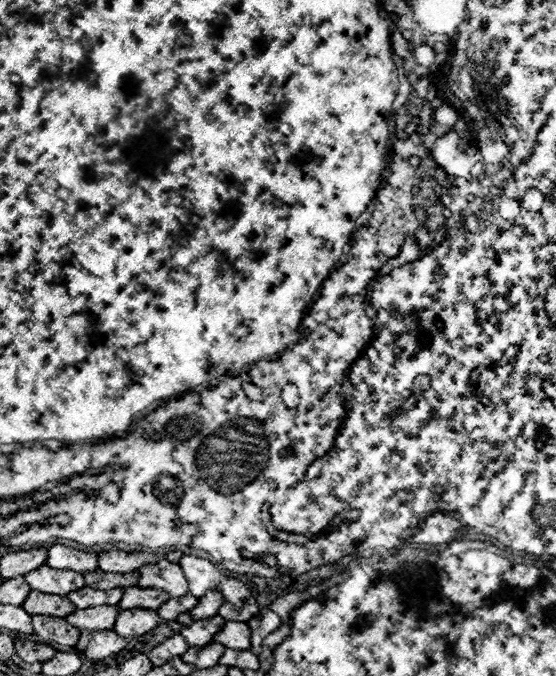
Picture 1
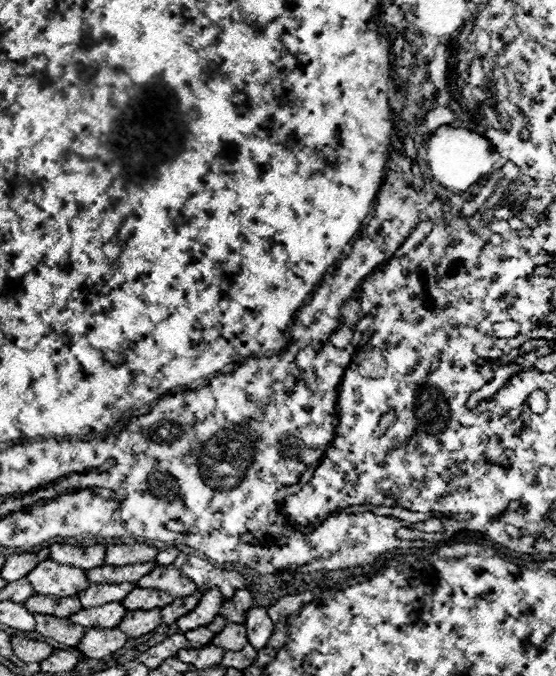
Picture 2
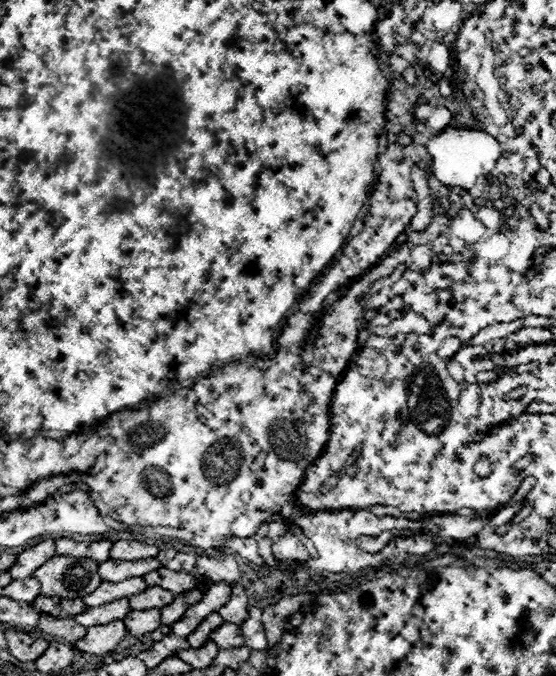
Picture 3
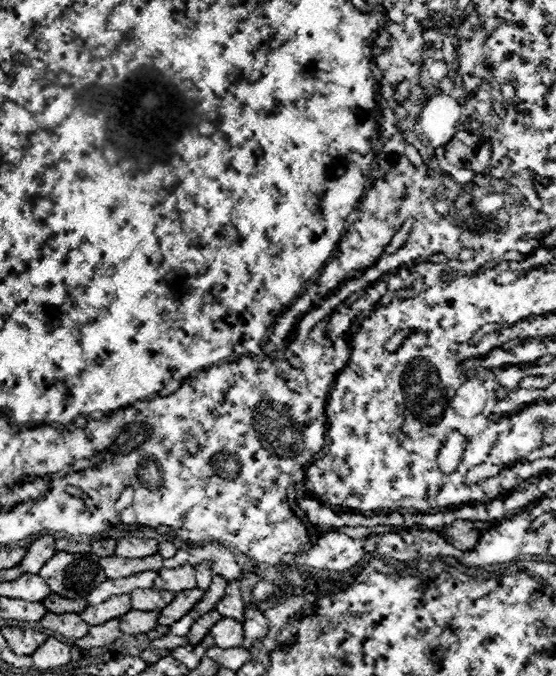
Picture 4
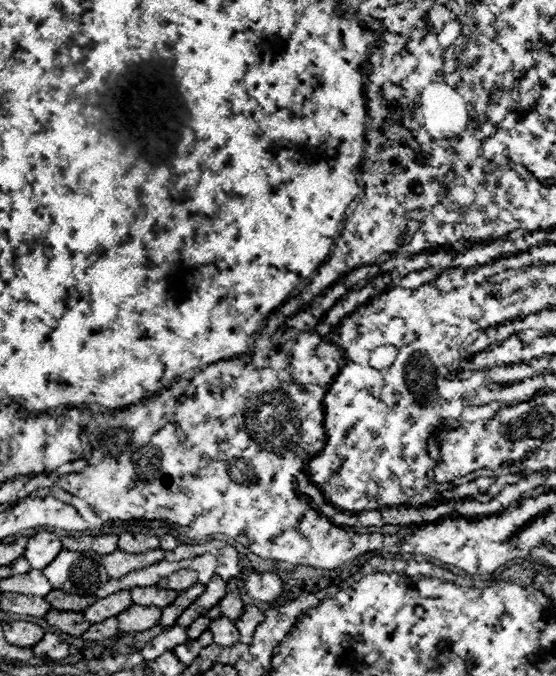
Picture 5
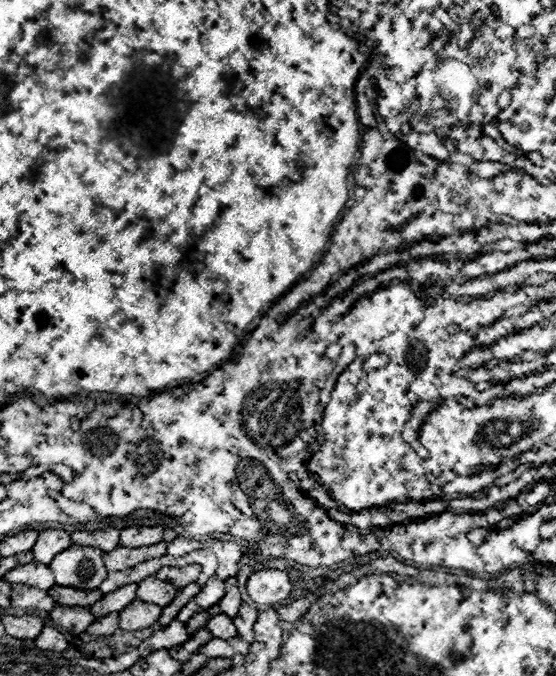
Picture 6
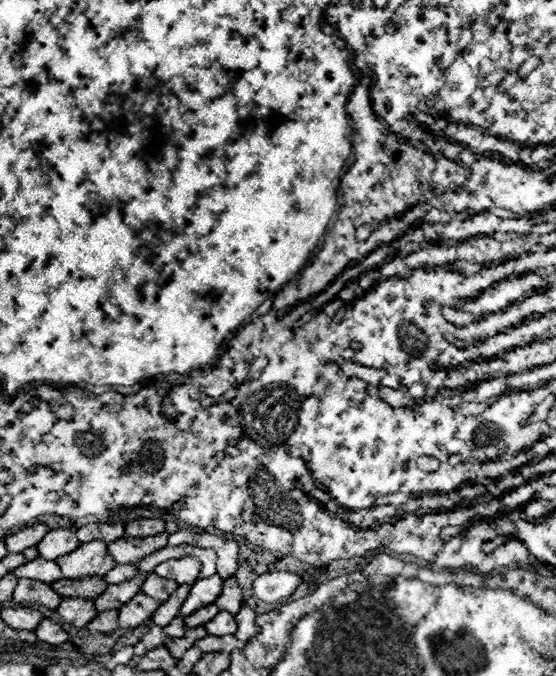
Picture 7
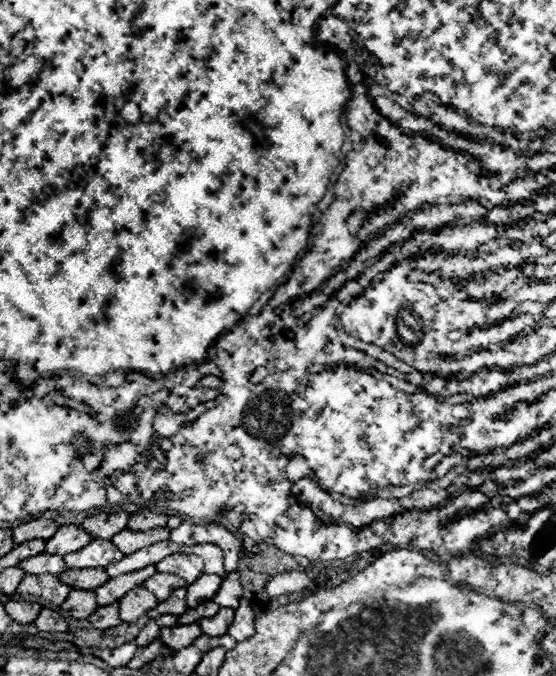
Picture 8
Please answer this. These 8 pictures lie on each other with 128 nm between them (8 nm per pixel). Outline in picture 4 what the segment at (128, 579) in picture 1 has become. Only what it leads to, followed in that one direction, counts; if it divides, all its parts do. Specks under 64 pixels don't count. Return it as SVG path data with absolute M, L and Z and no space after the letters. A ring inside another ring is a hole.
M152 554L152 558L100 558L100 566L106 572L108 578L116 580L116 578L128 578L132 574L138 572L146 572L146 570L160 570L162 568L162 556L160 554Z

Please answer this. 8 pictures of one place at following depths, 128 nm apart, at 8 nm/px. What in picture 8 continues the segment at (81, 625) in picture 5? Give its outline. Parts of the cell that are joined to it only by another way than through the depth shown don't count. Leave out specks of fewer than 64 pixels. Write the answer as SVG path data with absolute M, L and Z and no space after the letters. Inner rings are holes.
M72 590L72 594L68 594L68 598L62 604L62 610L66 610L76 620L88 618L96 608L98 604L94 590Z

